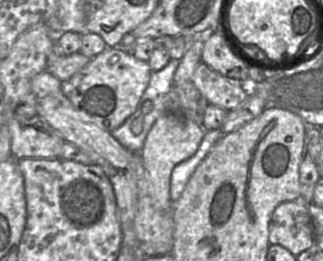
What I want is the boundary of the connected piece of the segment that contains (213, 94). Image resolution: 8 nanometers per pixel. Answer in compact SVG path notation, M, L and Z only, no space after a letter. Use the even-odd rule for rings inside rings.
M203 62L196 66L192 82L209 104L226 111L236 109L249 96L243 82L229 80Z

